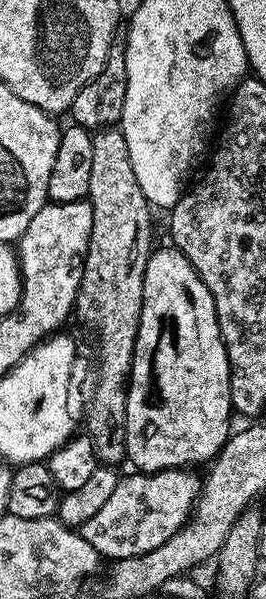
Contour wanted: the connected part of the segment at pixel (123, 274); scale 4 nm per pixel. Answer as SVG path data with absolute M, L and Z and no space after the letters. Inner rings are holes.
M121 127L104 128L93 133L94 141L92 142L92 174L88 181L88 190L90 205L92 206L92 234L88 238L88 250L84 258L84 270L80 278L80 286L78 287L78 297L74 299L76 309L76 320L83 324L86 328L91 328L96 334L96 342L98 344L98 360L100 368L98 370L98 380L90 400L90 406L86 414L86 435L93 443L96 450L99 463L106 466L118 466L125 461L126 457L126 426L127 426L127 392L126 386L130 376L131 362L135 352L135 339L138 336L138 327L140 326L140 310L142 309L142 275L146 269L145 259L138 260L138 240L142 240L150 232L150 212L151 205L147 204L144 198L144 190L140 190L140 182L136 182L136 173L132 171L132 158L128 158L128 142L124 138Z

